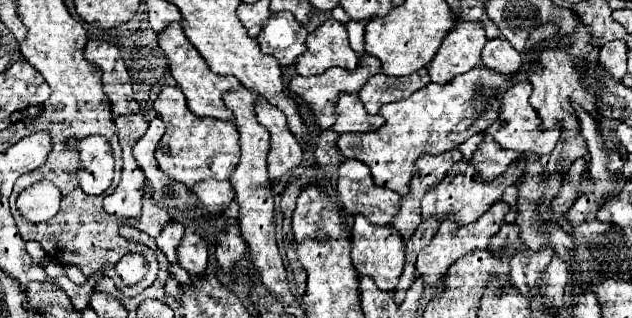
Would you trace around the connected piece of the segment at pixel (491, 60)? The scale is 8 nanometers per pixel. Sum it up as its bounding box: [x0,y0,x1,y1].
[481,37,521,75]

